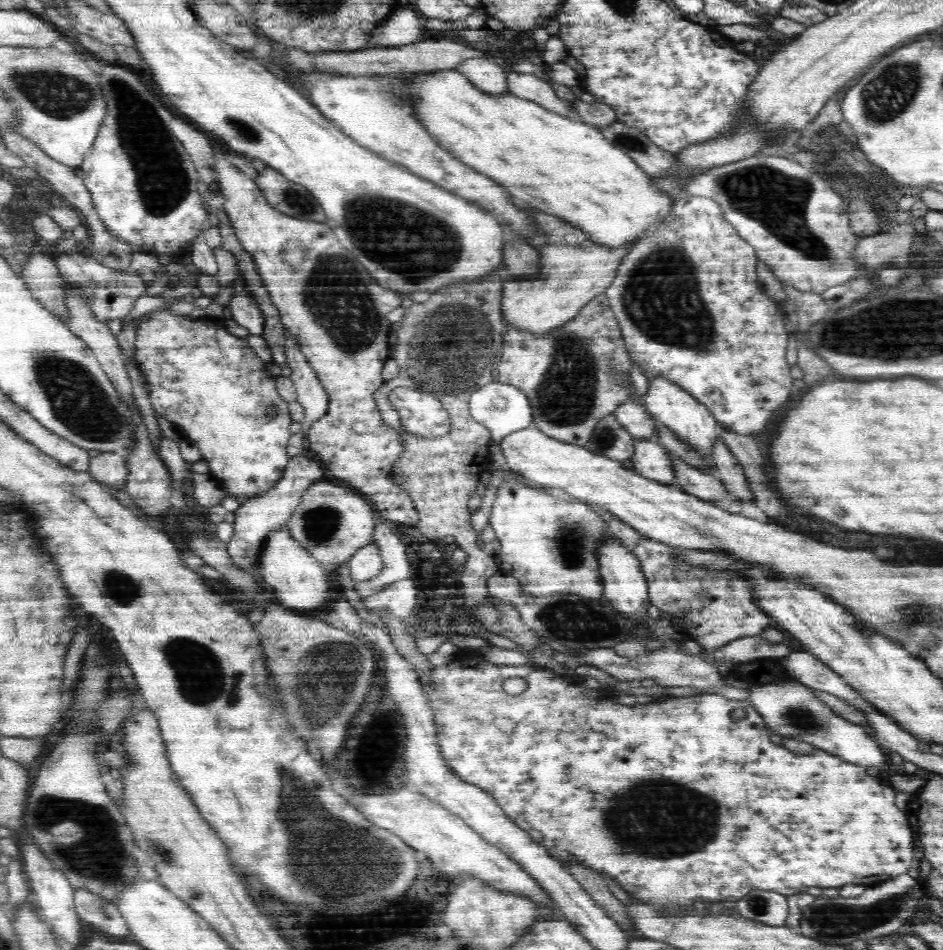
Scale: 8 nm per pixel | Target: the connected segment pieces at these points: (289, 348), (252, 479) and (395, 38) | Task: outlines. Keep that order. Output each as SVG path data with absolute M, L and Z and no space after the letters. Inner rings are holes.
M286 337L284 355L288 368L292 370L290 378L294 381L297 392L297 401L304 409L304 422L301 432L306 433L308 428L326 414L329 398L324 385L318 380L318 375L306 361L306 356L297 346L294 337Z
M160 309L152 314L152 320L137 328L135 360L150 386L149 397L155 412L182 428L180 433L199 448L210 468L209 473L217 478L220 488L228 493L228 497L236 497L242 504L278 482L289 460L286 450L292 421L289 403L276 392L274 380L264 368L266 362L248 347L244 338L230 336L228 331L214 322L192 320L188 316L178 318L166 312L166 309ZM270 406L276 406L273 417L268 416Z
M413 6L395 7L389 20L372 32L368 42L388 47L416 43L420 37L423 37L422 21L424 19Z

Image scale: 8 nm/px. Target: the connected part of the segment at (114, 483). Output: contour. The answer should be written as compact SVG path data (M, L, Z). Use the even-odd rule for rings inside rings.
M104 453L92 456L89 460L89 473L94 480L104 483L112 491L123 491L127 477L125 455L122 453Z

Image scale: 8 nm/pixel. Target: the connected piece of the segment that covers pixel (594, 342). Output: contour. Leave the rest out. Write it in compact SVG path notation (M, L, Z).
M604 293L590 300L570 322L550 330L548 334L530 334L514 326L510 332L506 330L502 340L503 348L495 365L498 368L498 380L520 389L532 405L533 424L544 434L559 441L585 446L596 424L604 416L613 414L618 405L628 400L633 390L629 352L621 336L619 322L610 308L609 298Z

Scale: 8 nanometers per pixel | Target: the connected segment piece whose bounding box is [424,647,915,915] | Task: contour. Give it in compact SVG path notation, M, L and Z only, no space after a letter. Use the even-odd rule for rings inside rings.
M462 648L458 649L457 653L454 654L454 658L450 658L450 662L444 662L441 666L436 666L434 670L434 684L438 684L438 690L432 692L432 688L424 686L426 692L430 694L430 700L432 700L432 710L434 710L434 720L436 720L436 730L438 730L438 740L440 740L441 754L446 758L446 763L450 772L454 773L454 776L462 780L464 783L470 783L471 785L478 786L478 788L490 793L490 796L494 801L498 802L498 805L502 807L502 812L504 816L508 817L510 820L515 822L519 828L522 828L532 840L536 843L542 845L542 848L546 852L550 853L550 856L554 857L554 860L564 863L582 863L590 869L594 869L598 875L601 872L608 874L612 879L616 880L631 898L634 900L642 901L642 904L650 905L651 908L658 909L658 913L684 913L686 909L692 907L692 904L696 898L700 900L710 900L714 904L718 904L718 900L740 900L744 898L744 886L746 886L746 892L750 892L752 888L762 888L762 890L774 890L774 892L780 892L784 896L790 896L790 894L798 894L810 886L819 886L820 888L838 888L843 887L845 884L862 884L869 885L871 883L877 883L881 881L886 881L887 879L893 879L894 877L900 876L900 874L907 874L910 870L910 864L912 864L912 859L914 857L914 852L912 851L912 845L915 842L915 837L913 836L912 830L910 829L910 822L907 819L905 811L899 809L895 805L895 791L894 786L890 784L890 781L886 776L874 776L874 774L867 774L866 766L852 765L851 763L841 760L839 757L833 756L832 754L826 753L821 748L815 747L814 752L810 754L795 754L782 745L776 745L770 741L768 738L768 730L764 722L762 722L763 717L754 709L754 706L749 701L738 701L733 699L726 699L718 694L704 694L694 696L690 694L689 698L673 698L668 694L666 696L654 697L652 702L638 702L635 706L626 706L626 702L614 702L614 698L610 698L610 694L600 694L598 690L590 690L590 686L582 686L582 681L574 680L566 682L566 675L560 673L552 673L546 666L530 666L530 659L528 662L522 662L520 666L509 666L509 665L494 665L494 662L486 661L486 658L482 657L480 649L478 652L474 653L474 649ZM519 676L524 678L528 684L528 689L524 691L520 696L510 696L503 690L504 681L507 678L514 678Z

